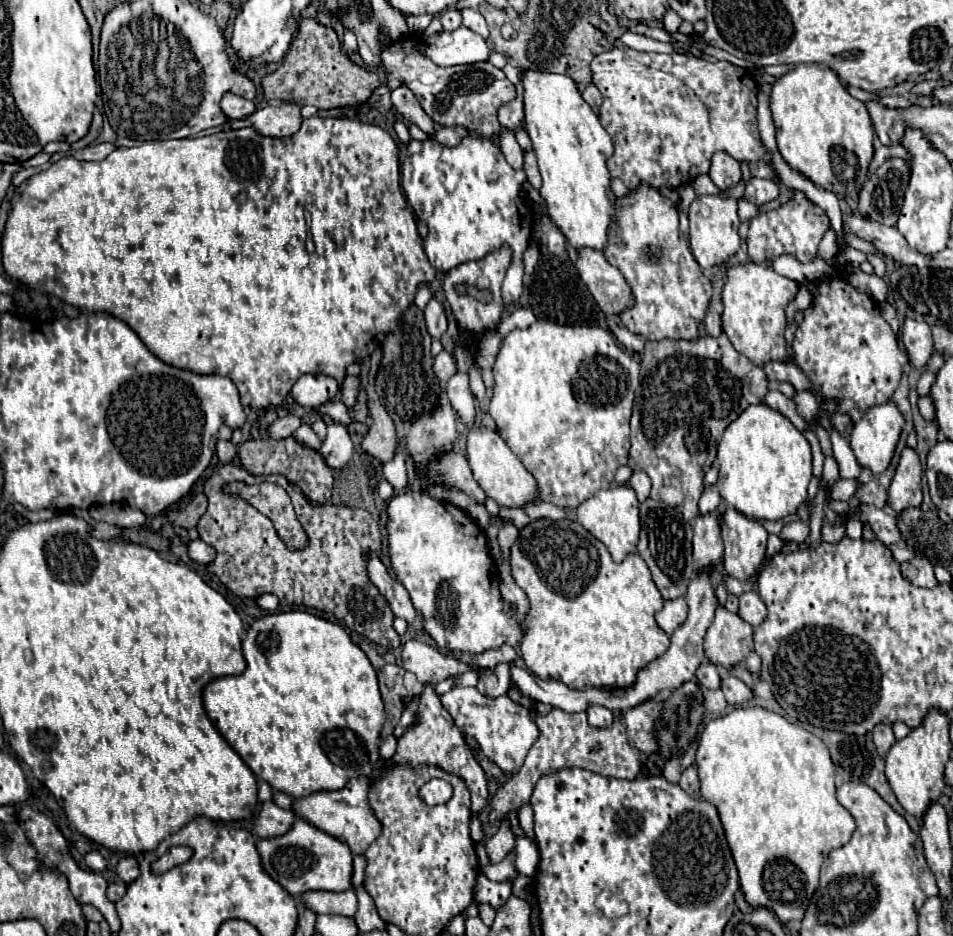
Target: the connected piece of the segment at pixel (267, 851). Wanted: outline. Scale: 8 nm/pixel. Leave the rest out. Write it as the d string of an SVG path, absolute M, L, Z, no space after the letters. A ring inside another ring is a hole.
M298 818L292 828L276 838L258 840L256 848L262 858L264 872L282 884L292 896L302 896L312 890L328 890L328 892L344 892L350 888L352 876L352 852L350 848L332 838L330 834L310 826L302 818Z

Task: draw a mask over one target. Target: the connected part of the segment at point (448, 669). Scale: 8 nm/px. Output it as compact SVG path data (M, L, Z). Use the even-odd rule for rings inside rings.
M408 640L402 646L402 668L414 672L422 684L438 682L450 676L460 676L472 666L462 664L458 658L450 658L420 640Z

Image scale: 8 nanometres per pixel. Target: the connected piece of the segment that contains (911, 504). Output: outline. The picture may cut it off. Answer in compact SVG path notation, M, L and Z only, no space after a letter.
M904 448L892 484L888 488L888 502L896 516L902 514L906 508L920 508L922 504L920 478L922 468L916 452L912 448Z

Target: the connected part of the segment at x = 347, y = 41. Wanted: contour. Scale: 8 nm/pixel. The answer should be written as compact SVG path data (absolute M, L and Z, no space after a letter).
M344 24L344 36L342 36L342 48L344 48L344 52L346 54L352 54L352 52L356 52L358 50L358 44L356 44L356 36L346 28L346 24Z

